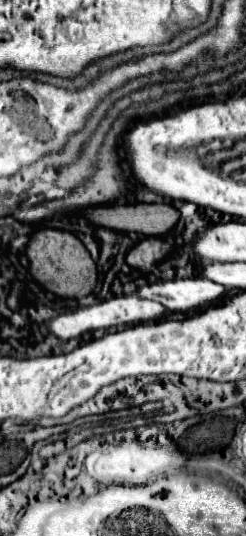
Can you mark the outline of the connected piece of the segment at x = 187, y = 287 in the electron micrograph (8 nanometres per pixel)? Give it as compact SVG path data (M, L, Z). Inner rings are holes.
M190 277L190 279L174 279L162 281L154 285L140 287L136 295L140 299L158 301L168 311L190 311L210 303L216 303L226 293L224 287L204 281L204 277Z

